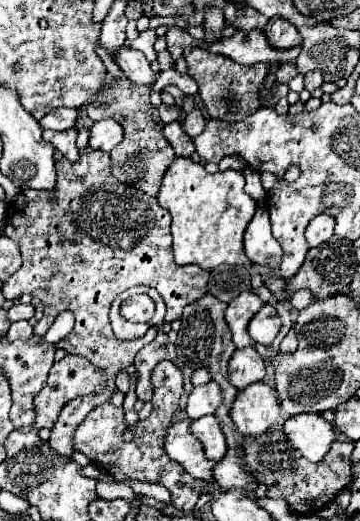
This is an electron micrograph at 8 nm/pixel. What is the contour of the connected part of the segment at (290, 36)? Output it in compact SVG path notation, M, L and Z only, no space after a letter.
M281 18L271 20L265 28L265 34L267 34L267 40L275 48L281 48L281 50L289 50L289 48L301 44L301 34L297 32L297 28Z

